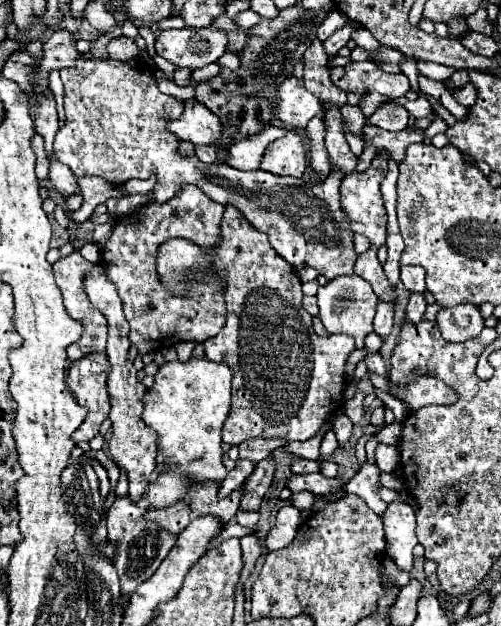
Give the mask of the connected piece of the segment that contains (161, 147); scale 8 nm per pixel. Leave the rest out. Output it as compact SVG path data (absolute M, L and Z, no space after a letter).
M80 56L76 62L76 68L66 68L60 72L62 84L64 84L64 110L66 110L66 124L58 130L54 140L54 156L66 164L76 176L98 176L104 178L116 186L122 186L130 178L150 178L150 172L156 168L158 182L152 190L152 200L166 202L182 184L196 184L204 190L206 196L220 204L230 204L242 212L242 216L260 232L268 234L272 248L294 268L312 266L318 274L326 276L328 280L342 276L342 274L354 274L354 262L358 254L354 252L350 222L346 222L346 214L342 214L340 208L340 182L344 178L342 170L338 166L332 168L330 178L322 182L322 186L306 182L302 178L278 178L274 174L264 174L262 170L254 172L242 172L236 168L230 168L226 164L214 164L206 166L204 162L198 162L196 156L182 158L178 154L178 136L170 134L166 130L166 122L180 118L184 104L178 102L172 96L166 96L158 90L156 78L152 76L150 64L140 62L138 58L132 62L118 62L112 58L86 58Z

